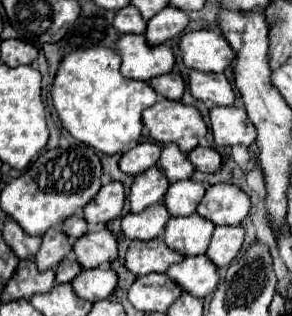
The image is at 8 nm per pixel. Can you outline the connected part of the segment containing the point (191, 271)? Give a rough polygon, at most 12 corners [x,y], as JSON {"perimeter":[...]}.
{"perimeter":[[206,255],[184,257],[166,273],[198,299],[220,281]]}

